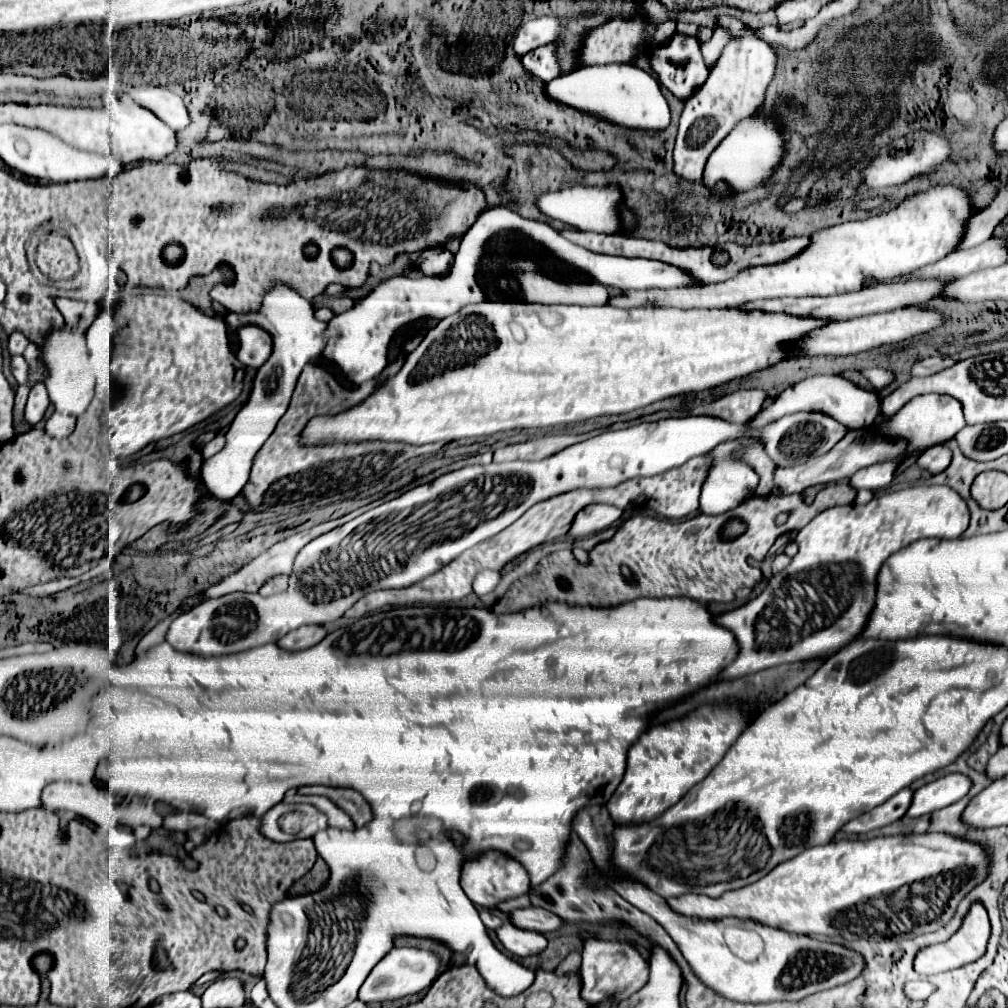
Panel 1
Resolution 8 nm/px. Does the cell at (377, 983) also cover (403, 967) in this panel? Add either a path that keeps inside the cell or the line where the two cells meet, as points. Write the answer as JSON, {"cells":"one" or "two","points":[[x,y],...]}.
{"cells":"one","points":[[389,972]]}

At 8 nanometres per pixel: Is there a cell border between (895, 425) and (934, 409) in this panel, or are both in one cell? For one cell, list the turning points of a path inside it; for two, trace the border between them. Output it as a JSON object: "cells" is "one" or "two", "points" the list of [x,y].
{"cells":"one","points":[[914,410]]}

